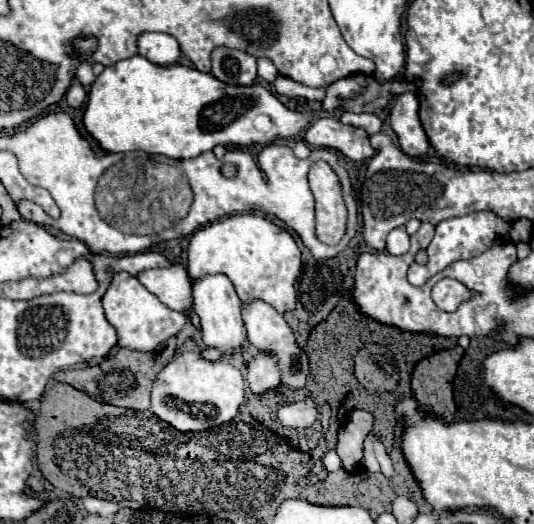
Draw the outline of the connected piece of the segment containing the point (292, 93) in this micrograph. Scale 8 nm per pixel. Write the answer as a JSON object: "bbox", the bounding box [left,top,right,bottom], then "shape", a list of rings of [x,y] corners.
{"bbox":[274,75,326,103],"shape":[[[282,75],[276,77],[274,89],[278,91],[278,95],[284,95],[288,99],[304,99],[308,103],[316,103],[316,101],[320,101],[326,95],[326,87],[312,89],[312,87],[296,83],[296,81],[288,79],[288,77],[282,77]]]}

